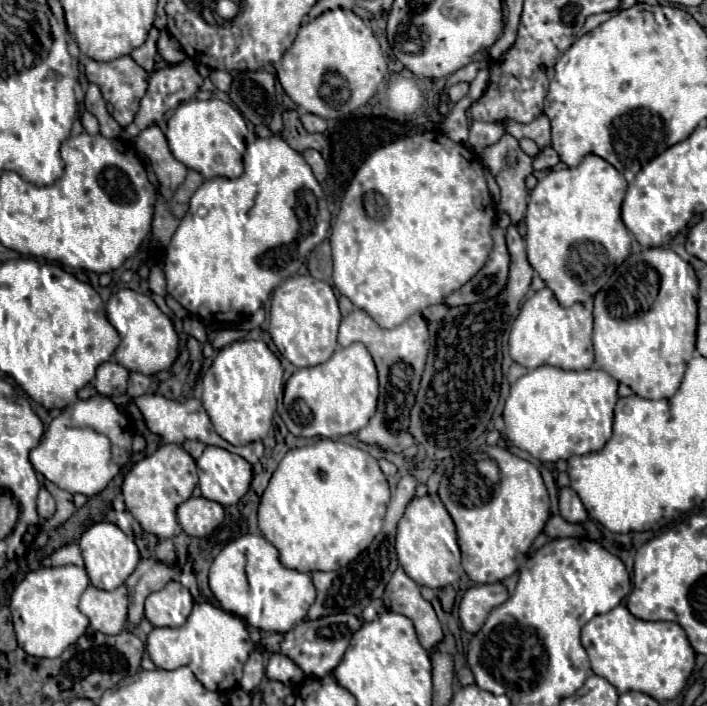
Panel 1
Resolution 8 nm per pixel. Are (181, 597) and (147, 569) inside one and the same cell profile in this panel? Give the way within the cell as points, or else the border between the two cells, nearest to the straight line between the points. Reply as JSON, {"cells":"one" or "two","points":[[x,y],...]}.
{"cells":"two","points":[[145,620],[145,601],[148,599],[148,596],[152,592],[161,590],[168,582],[180,582],[180,584],[183,584],[192,592]]}

